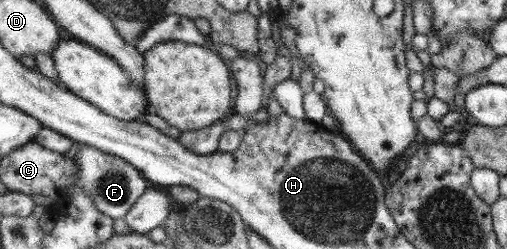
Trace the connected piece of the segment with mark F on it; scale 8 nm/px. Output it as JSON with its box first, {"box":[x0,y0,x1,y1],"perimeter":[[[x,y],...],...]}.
{"box":[73,144,147,221],"perimeter":[[[79,144],[78,152],[73,160],[78,164],[76,185],[79,185],[84,193],[92,198],[98,212],[101,212],[103,216],[109,216],[113,221],[123,219],[143,191],[147,190],[147,182],[141,178],[142,174],[139,174],[138,169],[119,157]]]}

